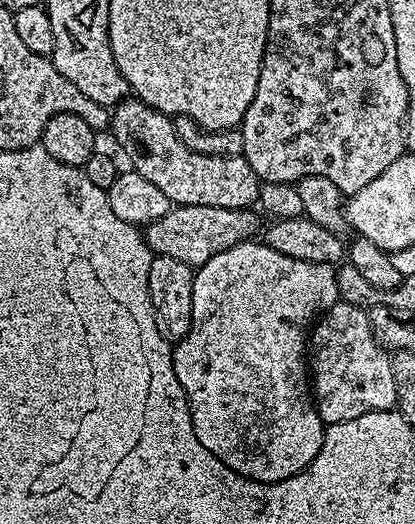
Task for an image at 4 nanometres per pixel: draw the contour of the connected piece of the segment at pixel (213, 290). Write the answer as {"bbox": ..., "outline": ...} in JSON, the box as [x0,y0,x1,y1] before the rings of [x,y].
{"bbox":[172,240,338,482],"outline":[[[261,240],[240,242],[235,248],[229,248],[227,252],[219,252],[211,256],[211,260],[196,267],[193,276],[193,307],[191,308],[193,327],[189,329],[185,338],[172,347],[173,367],[175,376],[189,401],[191,424],[195,428],[195,436],[199,436],[199,444],[203,444],[207,452],[223,460],[227,468],[256,482],[282,482],[295,476],[303,468],[307,468],[311,460],[319,456],[323,448],[326,425],[319,416],[311,393],[311,378],[307,373],[307,335],[314,325],[315,316],[324,314],[338,301],[337,272],[333,266],[311,264],[307,260],[291,260],[291,256],[283,256],[281,252],[275,252],[275,248],[265,245]]]}

